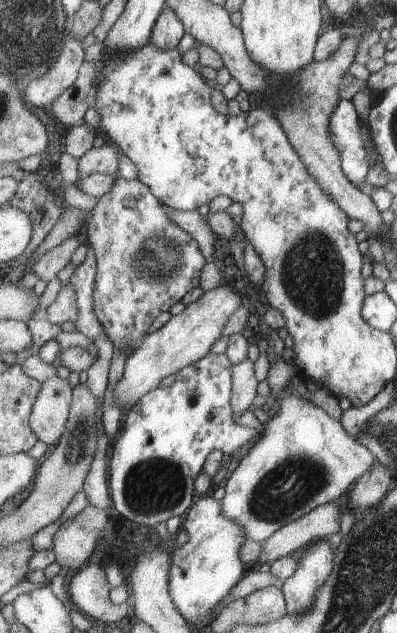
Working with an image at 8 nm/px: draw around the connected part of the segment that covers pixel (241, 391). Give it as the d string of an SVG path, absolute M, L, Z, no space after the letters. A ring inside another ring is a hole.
M246 360L234 364L233 369L233 408L234 419L248 411L258 395L258 382L254 361Z

